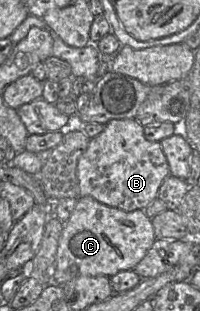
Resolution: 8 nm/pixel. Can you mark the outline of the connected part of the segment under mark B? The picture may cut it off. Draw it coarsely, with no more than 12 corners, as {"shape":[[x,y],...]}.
{"shape":[[137,119],[111,120],[78,161],[80,197],[144,211],[170,175]]}

